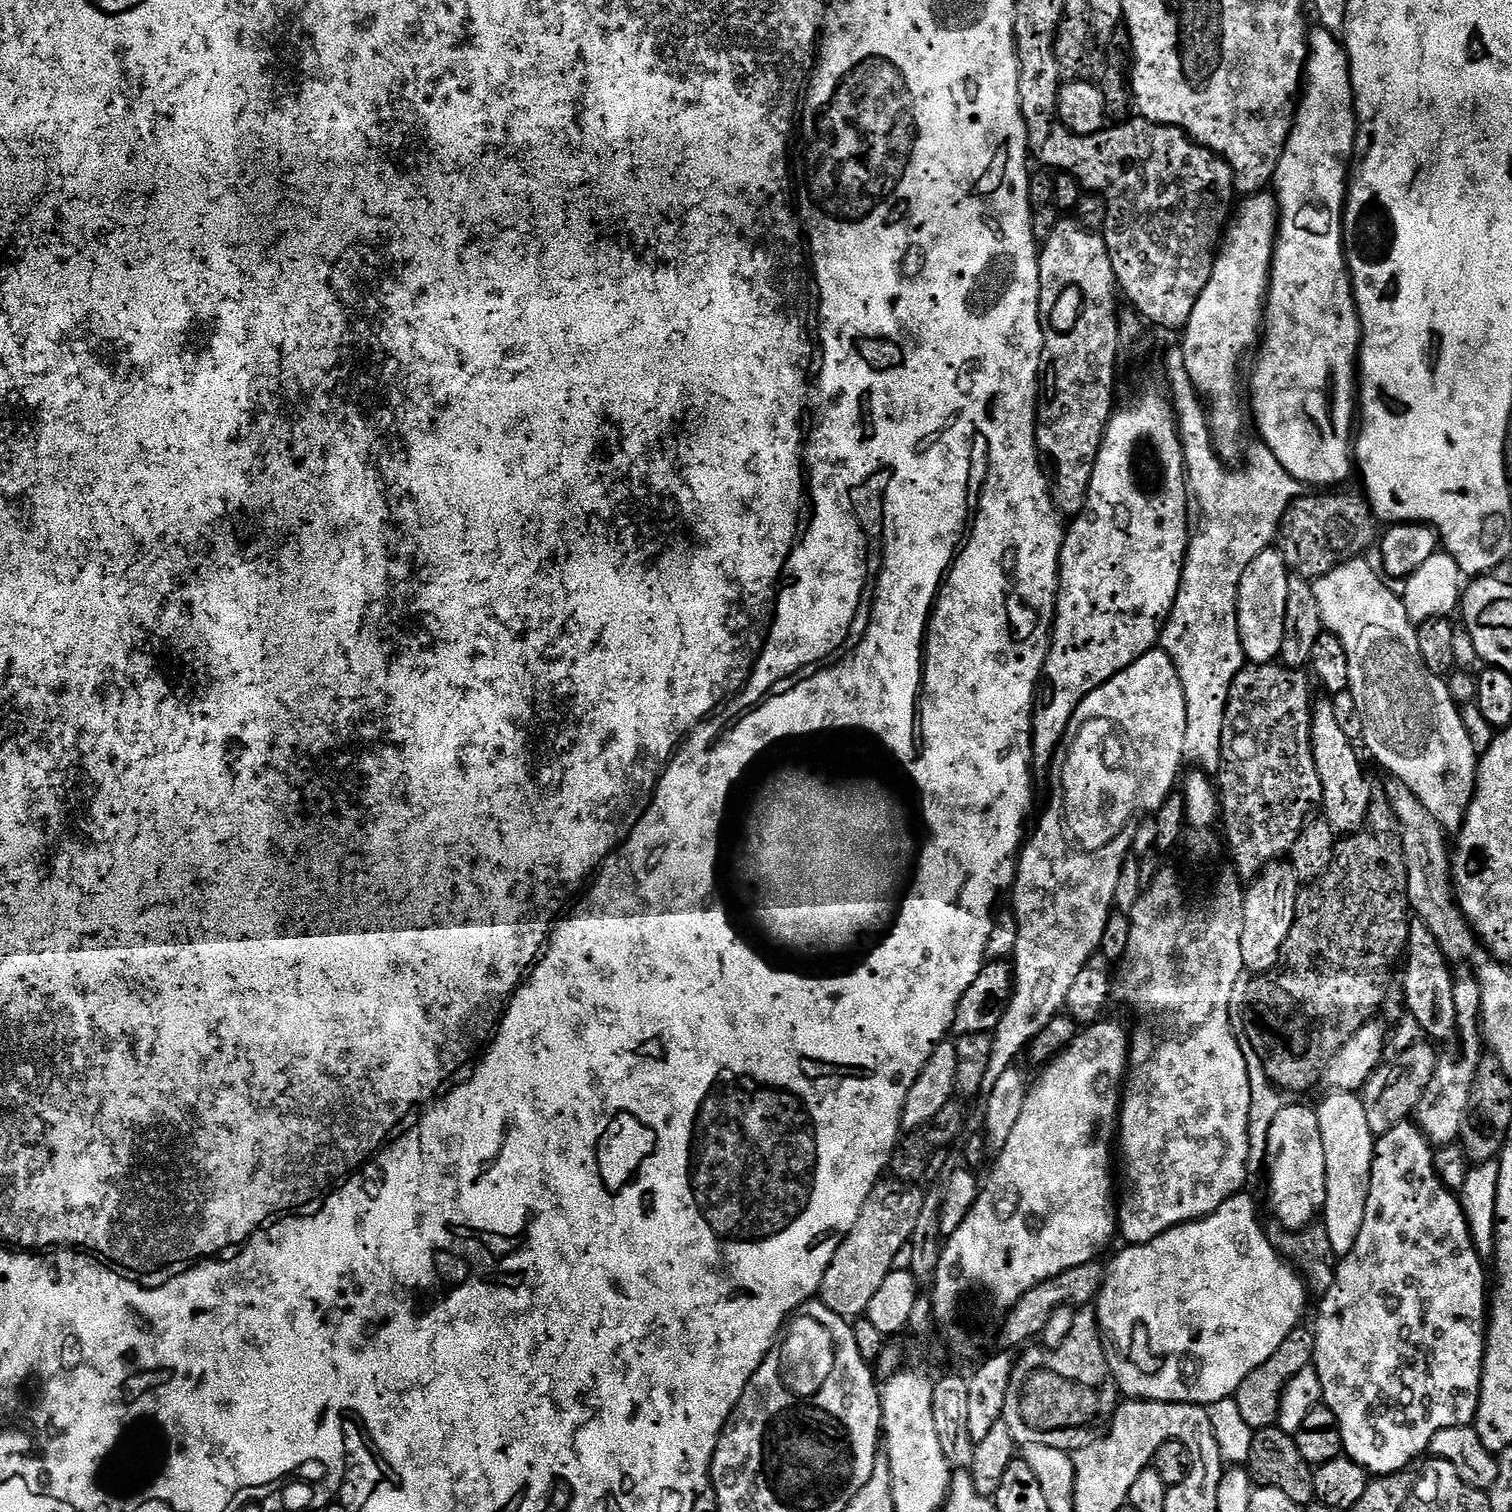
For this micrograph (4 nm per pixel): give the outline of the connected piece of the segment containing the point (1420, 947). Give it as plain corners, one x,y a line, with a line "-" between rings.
1418,919
1408,925
1408,942
1406,959
1403,961
1404,988
1402,987
1402,1003
1407,1015
1416,1019
1416,1024
1433,1041
1448,1040
1457,1035
1456,1011
1454,1010
1454,972
1451,972
1450,961
1445,956
1442,946
1438,946
1438,938
1430,926

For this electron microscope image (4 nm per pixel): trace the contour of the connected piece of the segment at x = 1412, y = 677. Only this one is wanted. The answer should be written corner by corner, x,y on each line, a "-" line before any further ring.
1364,558
1347,560
1330,570
1330,574
1318,577
1312,584
1325,629
1333,632
1342,646
1346,646
1346,658
1350,662
1348,687
1362,714
1363,747
1368,747
1369,754
1389,772
1389,777
1401,780
1416,795
1418,802
1422,802
1430,814
1434,814
1445,833
1459,833
1472,795
1476,792
1478,748
1476,752
1476,744
1456,709
1459,708
1458,702
1448,689
1448,680
1436,676
1426,662
1422,662
1416,637
1417,625
1406,614
1403,599
1387,588
1389,585
1382,579
1381,573
1375,567
1372,569
1366,561

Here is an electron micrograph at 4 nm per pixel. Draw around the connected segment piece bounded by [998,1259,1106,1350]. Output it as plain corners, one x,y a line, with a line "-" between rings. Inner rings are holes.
1095,1259
1091,1260
1089,1264
1074,1266
1062,1274
1034,1286
1026,1294
1022,1294
1020,1301
1012,1307
1012,1311
1002,1321
1002,1327
998,1332
998,1340
1004,1343
1001,1345
1008,1350
1019,1349
1021,1346
1032,1342
1027,1342
1027,1340
1032,1340
1035,1336
1037,1339
1043,1333
1046,1322
1050,1322
1050,1316
1058,1309
1069,1306
1091,1305
1099,1296
1100,1287
1104,1285
1106,1268
1103,1263
1101,1265
1100,1263
1099,1259
-
1019,1344
1024,1345
1019,1346

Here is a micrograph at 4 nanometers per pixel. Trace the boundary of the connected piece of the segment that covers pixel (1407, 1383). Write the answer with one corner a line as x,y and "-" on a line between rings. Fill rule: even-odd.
1406,1119
1398,1126
1394,1126
1394,1130
1390,1130
1386,1134
1382,1134
1376,1140
1376,1153
1372,1155
1372,1173
1370,1174
1370,1194
1366,1198
1366,1218
1362,1218
1362,1231
1358,1233
1358,1242
1354,1242
1354,1250
1350,1250
1350,1254
1343,1257
1337,1263
1336,1280
1330,1286
1328,1293
1319,1301
1320,1317
1314,1323
1314,1331
1316,1334
1316,1349
1314,1350
1314,1358
1312,1364
1318,1374
1318,1382
1322,1382
1322,1404
1328,1408
1340,1423
1340,1433
1342,1434
1342,1442
1344,1443
1343,1455
1349,1456
1354,1462
1358,1462
1358,1466
1362,1466
1369,1474
1376,1476
1389,1476
1392,1472
1405,1471
1420,1455
1428,1452
1430,1442
1434,1438
1434,1434
1438,1434
1438,1430
1446,1430
1447,1428
1463,1428
1471,1425
1476,1419
1476,1411
1478,1410
1478,1402
1480,1401
1480,1375
1484,1369
1484,1345
1486,1343
1486,1321
1490,1315
1489,1309
1486,1307
1486,1296
1484,1300
1484,1268
1485,1261
1481,1260
1480,1255
1476,1252
1476,1247
1472,1241
1472,1229
1468,1227
1468,1219
1464,1216
1464,1211
1460,1205
1457,1193
1451,1192
1449,1188
1444,1188
1442,1182
1438,1178
1438,1174
1434,1170
1434,1158
1432,1153
1433,1145
1429,1144
1428,1139
1420,1132
1411,1119

